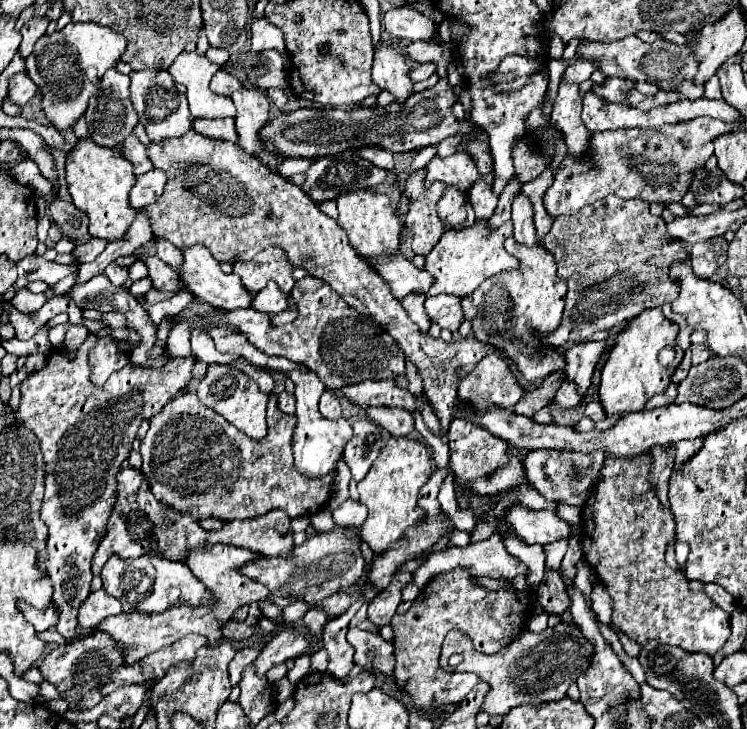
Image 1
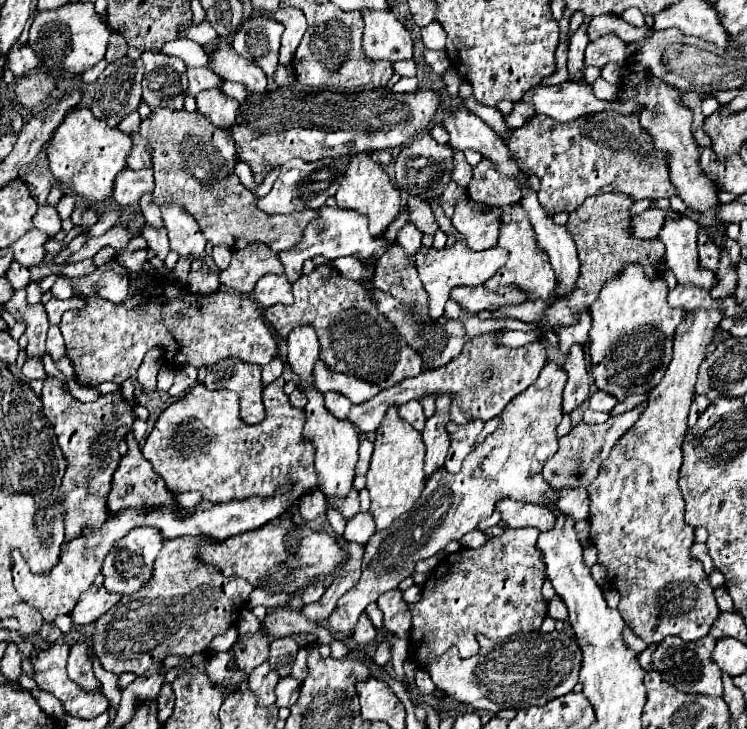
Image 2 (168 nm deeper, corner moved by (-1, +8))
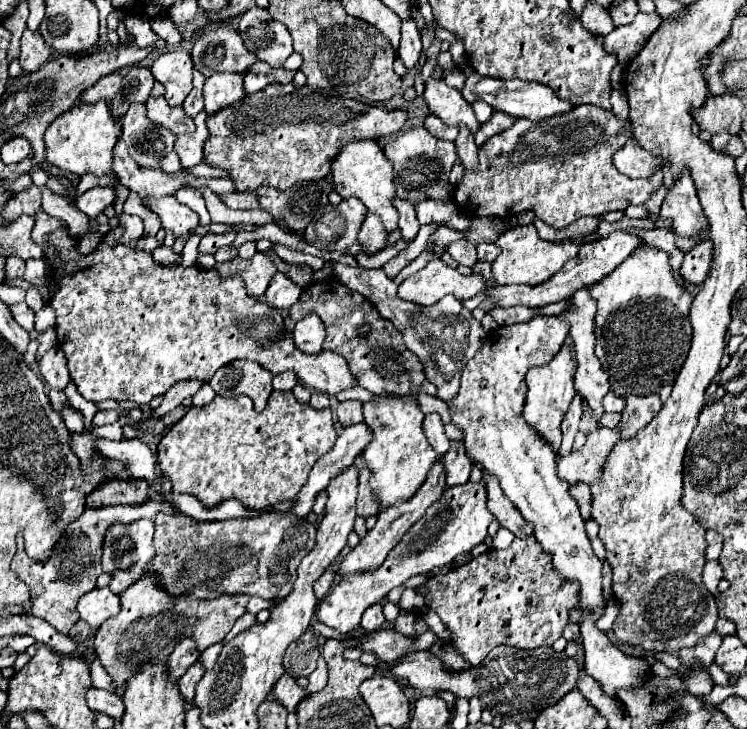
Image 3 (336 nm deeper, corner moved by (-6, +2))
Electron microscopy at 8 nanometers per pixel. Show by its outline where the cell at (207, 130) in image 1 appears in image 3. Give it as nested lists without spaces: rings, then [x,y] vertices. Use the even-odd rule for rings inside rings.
[[[222,72],[206,78],[204,100],[206,112],[214,114],[216,110],[240,100],[244,94],[244,76],[238,72]]]

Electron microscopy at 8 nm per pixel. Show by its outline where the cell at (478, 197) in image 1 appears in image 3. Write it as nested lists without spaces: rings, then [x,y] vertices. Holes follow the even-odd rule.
[[[574,106],[568,114],[556,114],[544,120],[514,120],[514,124],[494,134],[480,146],[480,160],[476,170],[464,170],[462,180],[454,186],[452,200],[470,216],[494,216],[494,218],[514,218],[520,212],[532,210],[542,222],[552,228],[566,228],[582,216],[600,216],[604,212],[620,210],[624,212],[630,204],[644,204],[648,194],[656,190],[656,182],[662,182],[662,170],[650,180],[632,180],[620,174],[612,162],[612,154],[628,140],[628,126],[616,118],[616,114],[606,114],[596,106]]]

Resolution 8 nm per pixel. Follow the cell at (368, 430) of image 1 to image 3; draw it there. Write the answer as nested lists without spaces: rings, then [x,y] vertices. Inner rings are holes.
[[[362,468],[360,476],[358,476],[358,516],[360,518],[380,514],[380,504],[378,504],[378,500],[374,496],[372,488],[368,486],[368,478],[370,478],[370,470]]]

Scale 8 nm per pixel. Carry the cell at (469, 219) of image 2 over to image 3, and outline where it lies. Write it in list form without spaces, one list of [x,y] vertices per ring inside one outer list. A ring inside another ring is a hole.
[[[492,242],[478,244],[478,258],[482,262],[490,262],[492,264],[496,260],[496,254],[500,254],[500,248],[496,244],[492,244]]]

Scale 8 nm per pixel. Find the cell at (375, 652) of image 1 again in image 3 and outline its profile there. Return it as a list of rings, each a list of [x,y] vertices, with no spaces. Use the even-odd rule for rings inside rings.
[[[374,604],[374,606],[370,606],[370,608],[362,614],[360,626],[362,626],[366,632],[374,632],[374,630],[378,630],[384,622],[386,622],[386,620],[384,620],[384,614],[382,614],[382,604]]]

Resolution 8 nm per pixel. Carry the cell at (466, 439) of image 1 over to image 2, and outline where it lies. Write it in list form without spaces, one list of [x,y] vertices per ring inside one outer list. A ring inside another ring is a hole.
[[[469,420],[467,424],[455,424],[455,422],[447,424],[451,446],[445,458],[445,468],[449,472],[453,474],[459,472],[465,456],[475,448],[475,440],[483,426],[485,426],[483,420]]]

